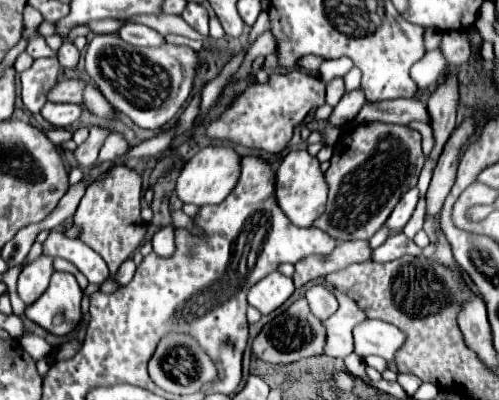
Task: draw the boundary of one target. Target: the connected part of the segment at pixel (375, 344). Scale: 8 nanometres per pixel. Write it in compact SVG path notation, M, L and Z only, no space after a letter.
M367 319L353 329L355 353L359 357L379 355L387 361L395 361L397 349L405 343L405 333L395 325L389 325L379 319Z

